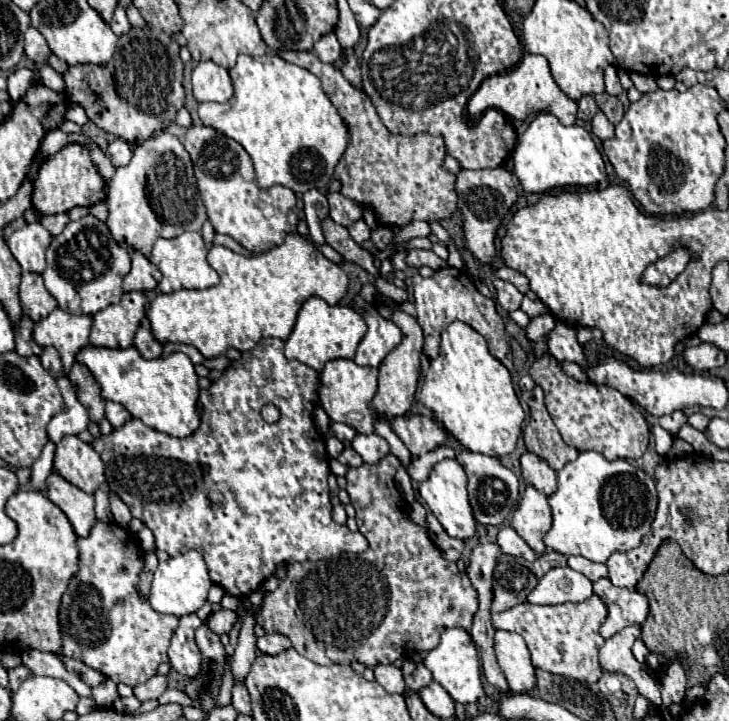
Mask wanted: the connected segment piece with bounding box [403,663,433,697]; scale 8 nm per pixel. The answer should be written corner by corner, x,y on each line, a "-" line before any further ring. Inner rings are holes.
417,663
415,673
411,673
411,677
407,679
407,691
405,691
403,695
407,697
409,691
421,691
421,689
423,689
427,683
431,683
431,681
433,681
433,675
429,673
429,669
425,669
423,663

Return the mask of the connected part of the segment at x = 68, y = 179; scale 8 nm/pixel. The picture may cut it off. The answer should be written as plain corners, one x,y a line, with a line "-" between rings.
69,143
53,157
45,159
33,181
33,207
41,217
67,213
73,207
93,207
107,197
107,183
95,169
89,149
85,145

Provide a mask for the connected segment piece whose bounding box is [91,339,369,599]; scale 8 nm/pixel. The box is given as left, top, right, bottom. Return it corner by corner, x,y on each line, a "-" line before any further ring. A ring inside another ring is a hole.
261,339
257,343
257,347
251,349
251,351
245,351
241,359
243,361
233,361
223,371
223,377
219,381
211,383
209,389
199,393
199,411
201,411
203,417
201,417
201,425
199,425
197,433
193,433
191,437
177,439
177,437
171,437
171,435
165,435
165,433
159,433
159,431
153,431
153,429
145,427
139,419
131,419
125,425
113,429
109,435
99,435
97,439
91,441
93,449
101,455
103,463
105,463
105,477
107,477
109,491
113,495
117,495
129,507
129,511
131,511
131,515
135,519
139,519
143,525
147,525
153,531
157,549
169,553
169,557
175,557
175,555
179,555
183,551
189,551
189,549
197,549
203,555
205,563
207,563
211,581
215,585
223,587
229,595
239,597
239,599
251,595
253,591
257,591
261,587
261,583
275,573
279,563
319,561
319,559
335,557
339,553
363,553
369,547
369,541
365,539
363,533
359,533
359,531
353,533
353,531
347,529
347,525
339,525
331,517
333,515
333,503
329,499
329,485
327,485
329,461
327,461
325,437
323,435
319,437
319,433
315,429
315,423
313,423
313,417
311,417
315,401
305,399
305,395
299,393
299,391
317,391
317,387
319,387
319,373
313,371
311,367
299,363
299,361
289,361
283,355
283,341
281,339
-
265,403
273,403
281,411
281,419
277,423
273,423
273,425
265,423
263,417
261,417
261,407

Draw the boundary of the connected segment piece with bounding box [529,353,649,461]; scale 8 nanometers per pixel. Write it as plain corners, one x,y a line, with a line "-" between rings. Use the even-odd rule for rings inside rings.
543,353
535,359
535,363
529,369
529,375
541,389
545,389
547,411
569,447
577,451
593,449
601,453
607,461
643,457
649,445
649,423
635,409
631,399
627,399
609,385
581,383
569,377
561,369
559,361
549,353

